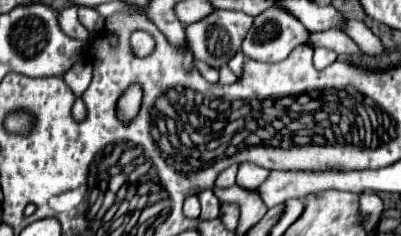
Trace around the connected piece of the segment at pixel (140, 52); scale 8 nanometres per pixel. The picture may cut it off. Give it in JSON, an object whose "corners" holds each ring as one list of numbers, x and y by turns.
{"corners":[[137,30,131,34,131,50,135,52,135,56,149,56,153,48,155,48,155,40,147,32]]}

